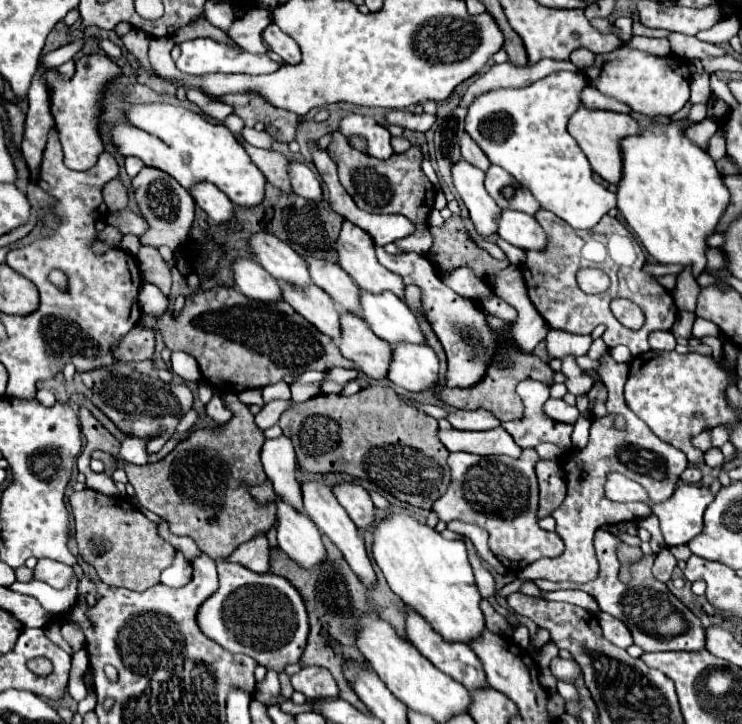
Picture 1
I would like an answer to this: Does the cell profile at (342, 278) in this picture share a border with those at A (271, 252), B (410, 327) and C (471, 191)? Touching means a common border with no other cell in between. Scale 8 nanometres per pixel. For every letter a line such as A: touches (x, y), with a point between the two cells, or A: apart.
A: touches (308, 270)
B: touches (361, 303)
C: apart

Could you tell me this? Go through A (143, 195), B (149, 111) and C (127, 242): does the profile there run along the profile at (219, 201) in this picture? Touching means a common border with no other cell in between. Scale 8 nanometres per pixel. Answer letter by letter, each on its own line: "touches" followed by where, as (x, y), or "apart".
A: touches (193, 198)
B: touches (215, 187)
C: apart

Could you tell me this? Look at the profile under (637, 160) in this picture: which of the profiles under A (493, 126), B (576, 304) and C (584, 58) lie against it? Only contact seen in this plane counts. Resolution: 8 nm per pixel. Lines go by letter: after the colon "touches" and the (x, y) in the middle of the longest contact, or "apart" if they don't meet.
A: touches (616, 198)
B: touches (636, 238)
C: apart

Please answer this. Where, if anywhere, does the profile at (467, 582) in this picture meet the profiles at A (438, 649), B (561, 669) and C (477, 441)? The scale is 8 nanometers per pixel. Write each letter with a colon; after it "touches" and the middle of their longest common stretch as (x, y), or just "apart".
A: touches (434, 629)
B: apart
C: apart

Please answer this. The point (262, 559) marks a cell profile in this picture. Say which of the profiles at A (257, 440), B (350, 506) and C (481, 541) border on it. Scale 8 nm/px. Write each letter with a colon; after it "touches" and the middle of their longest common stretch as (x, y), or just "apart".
A: touches (243, 542)
B: apart
C: apart

